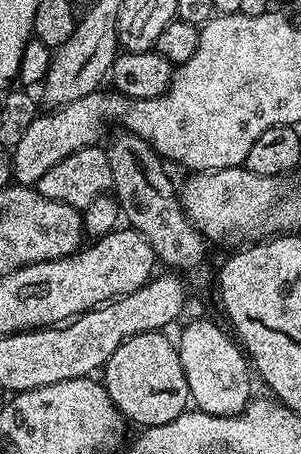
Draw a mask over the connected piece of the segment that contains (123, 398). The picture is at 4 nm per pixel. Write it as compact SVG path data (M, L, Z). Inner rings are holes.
M162 332L132 336L124 340L124 344L116 348L116 352L112 352L104 367L104 385L108 396L121 411L123 419L130 421L131 418L138 428L168 424L168 420L176 420L176 416L183 414L191 405L188 380L184 376L184 364L180 364L177 345L171 339L169 342L166 336Z

